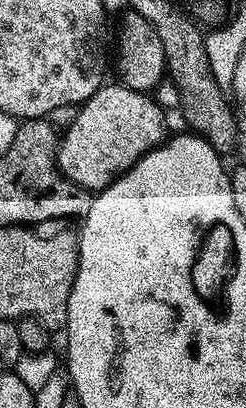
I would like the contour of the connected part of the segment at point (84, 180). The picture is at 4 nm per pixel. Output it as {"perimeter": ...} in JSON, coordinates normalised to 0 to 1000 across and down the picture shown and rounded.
{"perimeter":[[[480,201],[443,206],[402,216],[390,230],[374,230],[374,240],[358,240],[350,252],[313,267],[317,279],[236,355],[240,422],[333,466],[411,466],[463,449],[484,431],[504,431],[549,397],[663,350],[679,331],[659,265],[622,245],[622,233],[504,216]]]}

